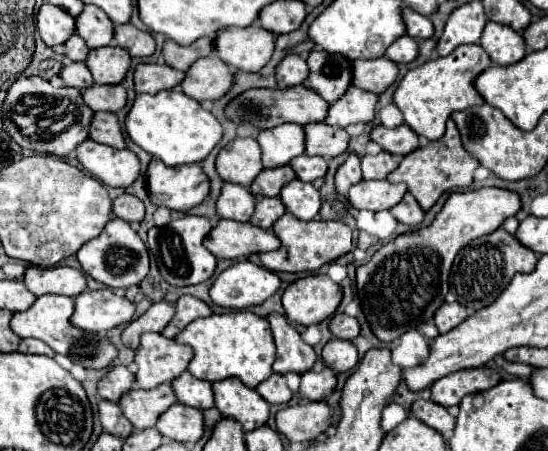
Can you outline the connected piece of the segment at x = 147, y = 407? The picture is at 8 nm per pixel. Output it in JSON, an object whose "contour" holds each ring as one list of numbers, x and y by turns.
{"contour":[[170,384,158,386,156,390,140,390,134,388,120,400,120,408,126,414,126,418,134,424,136,430,152,428,164,410,168,410,172,404,176,404,178,398]]}

